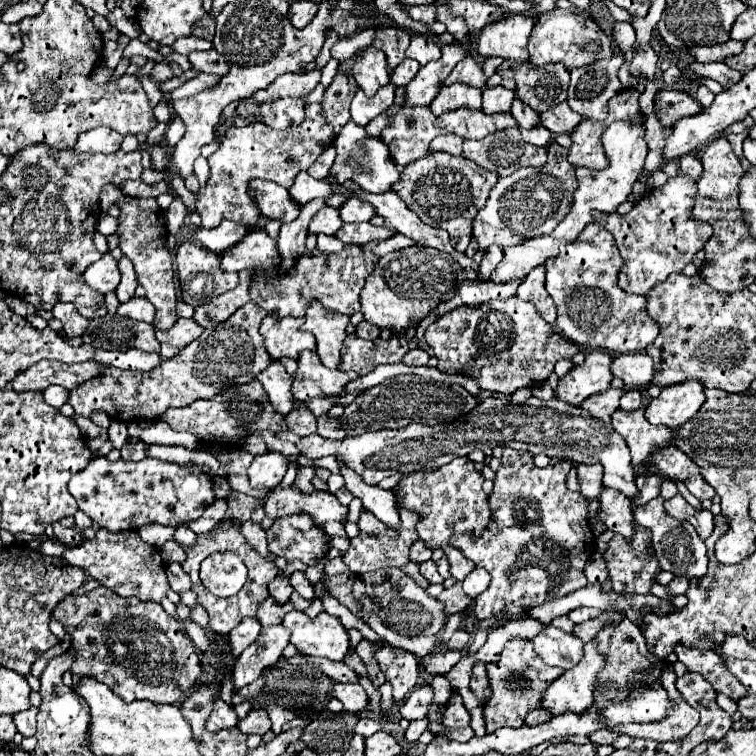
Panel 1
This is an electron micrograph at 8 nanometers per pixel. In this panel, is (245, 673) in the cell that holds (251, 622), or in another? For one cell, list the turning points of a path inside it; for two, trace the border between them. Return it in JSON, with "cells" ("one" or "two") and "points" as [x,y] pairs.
{"cells":"two","points":[[237,658],[252,643],[254,643],[254,641],[256,641],[263,626]]}

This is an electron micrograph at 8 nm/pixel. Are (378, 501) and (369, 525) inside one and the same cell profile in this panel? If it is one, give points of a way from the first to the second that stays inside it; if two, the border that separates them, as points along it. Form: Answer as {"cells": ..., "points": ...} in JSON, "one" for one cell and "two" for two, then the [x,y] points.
{"cells":"two","points":[[364,509],[371,511],[387,526],[398,528],[400,522],[397,508],[398,501]]}

